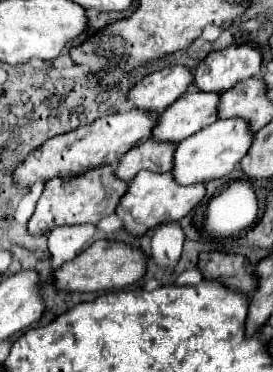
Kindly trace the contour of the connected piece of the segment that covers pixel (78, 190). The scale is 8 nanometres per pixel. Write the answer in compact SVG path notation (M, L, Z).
M113 166L103 168L91 168L79 176L73 176L69 180L53 178L45 184L45 190L37 202L37 208L29 220L29 232L31 234L45 234L51 232L57 226L69 226L69 224L97 224L101 218L115 212L121 194L127 192L129 184L121 182L113 176Z

